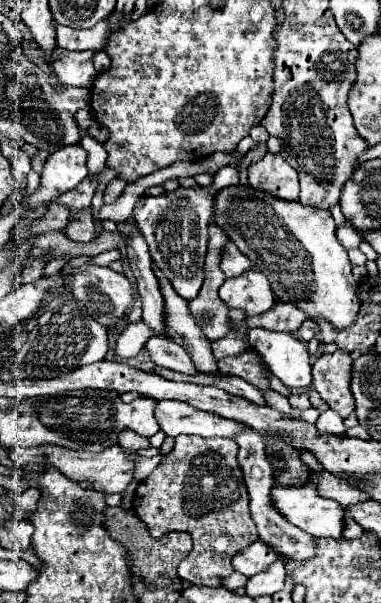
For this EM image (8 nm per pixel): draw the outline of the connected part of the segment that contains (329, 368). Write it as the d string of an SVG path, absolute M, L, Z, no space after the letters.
M340 349L330 355L320 355L312 367L314 377L314 389L320 393L320 397L328 403L330 409L334 409L342 419L346 419L354 411L354 399L350 397L350 353L342 353Z

